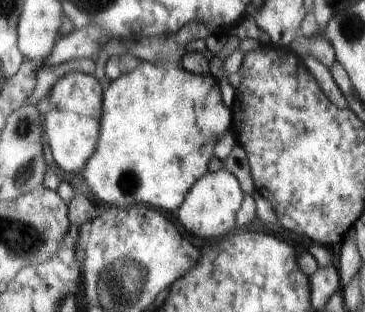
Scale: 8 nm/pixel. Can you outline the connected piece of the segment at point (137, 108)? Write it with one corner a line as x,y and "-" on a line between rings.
143,60
133,71
112,81
103,92
99,139
95,153
83,167
83,179
95,197
113,208
145,204
163,211
177,211
189,189
208,172
215,143
230,125
231,113
221,99
215,76
197,75
177,64
163,66

